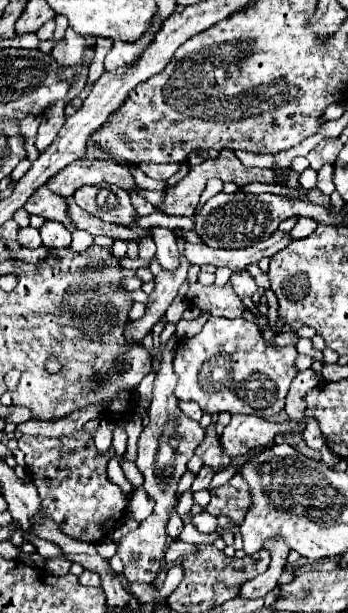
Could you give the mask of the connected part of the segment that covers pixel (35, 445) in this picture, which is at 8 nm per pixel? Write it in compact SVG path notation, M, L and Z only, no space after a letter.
M78 430L70 436L58 438L22 436L18 448L24 452L26 468L42 498L42 510L60 524L64 534L84 542L98 542L122 520L128 500L106 476L106 466L108 460L114 458L114 450L98 452L92 434Z

